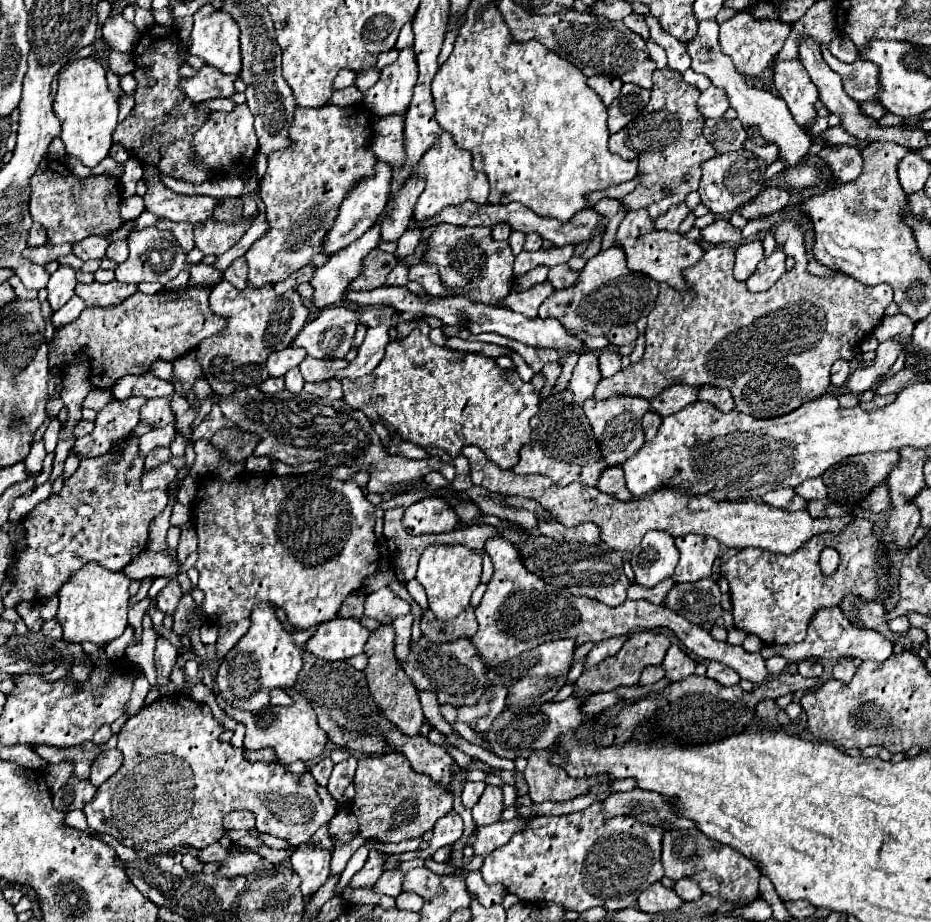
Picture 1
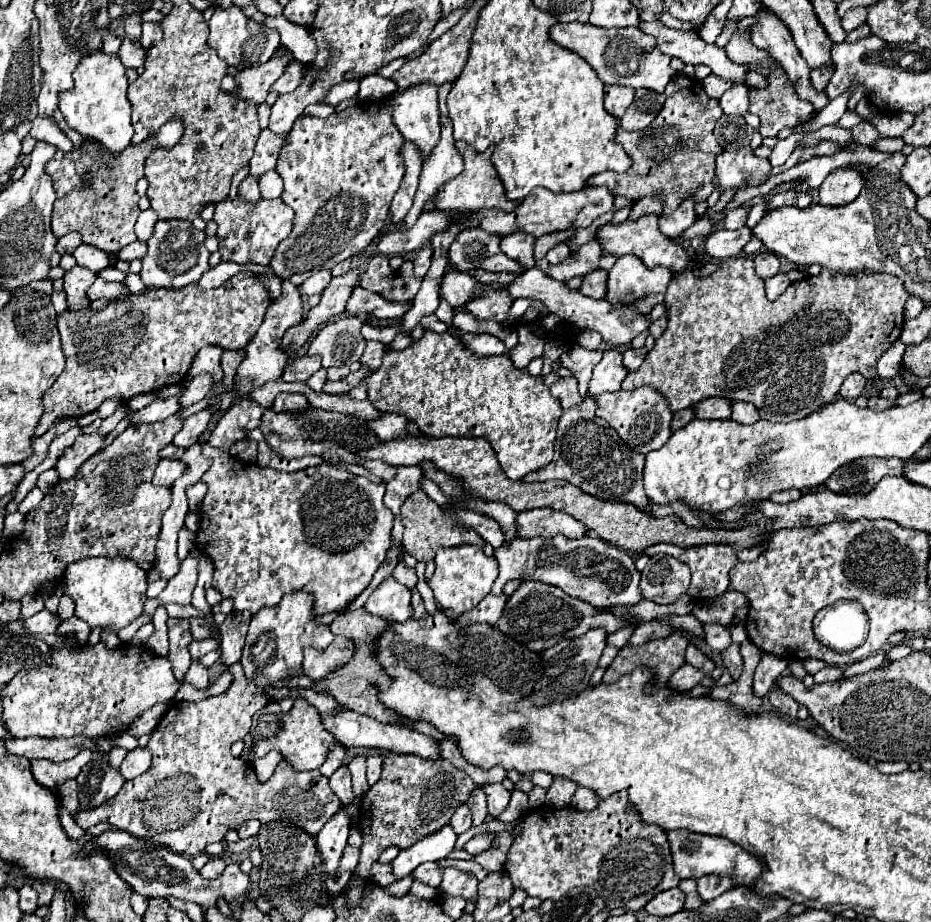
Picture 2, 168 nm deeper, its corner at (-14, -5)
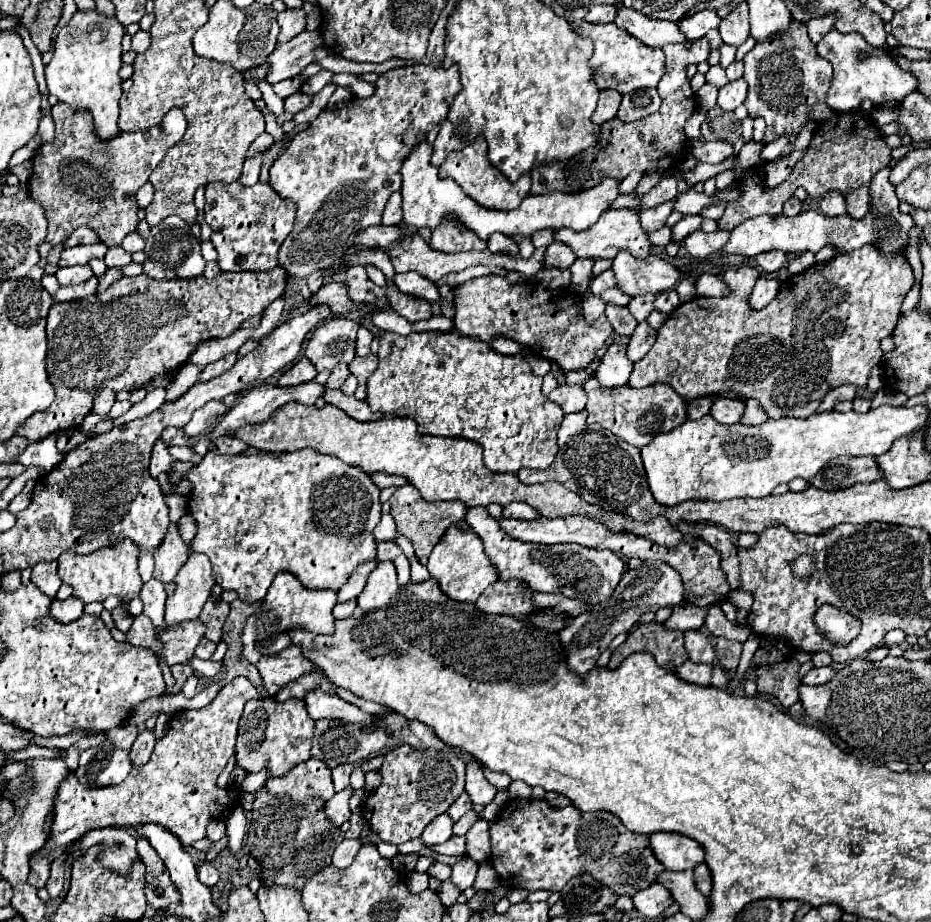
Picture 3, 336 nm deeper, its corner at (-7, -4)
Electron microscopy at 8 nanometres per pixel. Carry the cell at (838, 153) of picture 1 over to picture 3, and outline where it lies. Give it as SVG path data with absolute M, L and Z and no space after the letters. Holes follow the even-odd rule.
M831 190L831 194L825 194L819 206L825 216L839 216L845 214L847 210L847 202L843 202L843 194L835 194L835 190Z

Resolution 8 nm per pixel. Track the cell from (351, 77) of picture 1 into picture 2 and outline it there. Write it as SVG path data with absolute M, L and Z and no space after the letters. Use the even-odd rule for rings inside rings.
M342 81L342 83L336 83L324 97L320 103L326 103L326 105L338 105L340 101L344 99L350 99L358 93L358 81Z

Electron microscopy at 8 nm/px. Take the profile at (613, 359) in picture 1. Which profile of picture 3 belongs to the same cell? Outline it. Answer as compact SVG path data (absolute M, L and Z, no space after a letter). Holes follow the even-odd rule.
M641 322L641 324L635 328L633 336L629 338L627 358L629 358L631 362L639 362L639 360L649 352L649 348L651 348L653 342L655 342L655 338L657 338L657 332L655 332L647 322Z

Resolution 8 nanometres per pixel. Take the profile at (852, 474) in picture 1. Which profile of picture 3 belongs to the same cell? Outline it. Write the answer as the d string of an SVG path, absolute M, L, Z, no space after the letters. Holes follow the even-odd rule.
M839 456L829 460L819 474L811 480L811 486L819 490L841 490L857 482L875 482L881 478L877 458L871 456Z

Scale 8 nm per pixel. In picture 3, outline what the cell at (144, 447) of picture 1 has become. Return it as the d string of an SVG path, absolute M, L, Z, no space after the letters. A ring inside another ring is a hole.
M219 400L207 402L203 408L199 408L199 410L193 414L193 418L187 422L187 426L183 428L183 432L187 434L187 438L199 436L199 434L207 432L225 412L227 412L227 408L225 408Z

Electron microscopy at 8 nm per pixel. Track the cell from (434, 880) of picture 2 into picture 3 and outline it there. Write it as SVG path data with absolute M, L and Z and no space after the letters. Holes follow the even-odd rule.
M433 862L433 864L429 866L427 874L429 874L431 878L437 878L437 880L445 882L445 880L449 878L449 874L451 874L451 866L447 866L447 864L441 864L441 862Z

